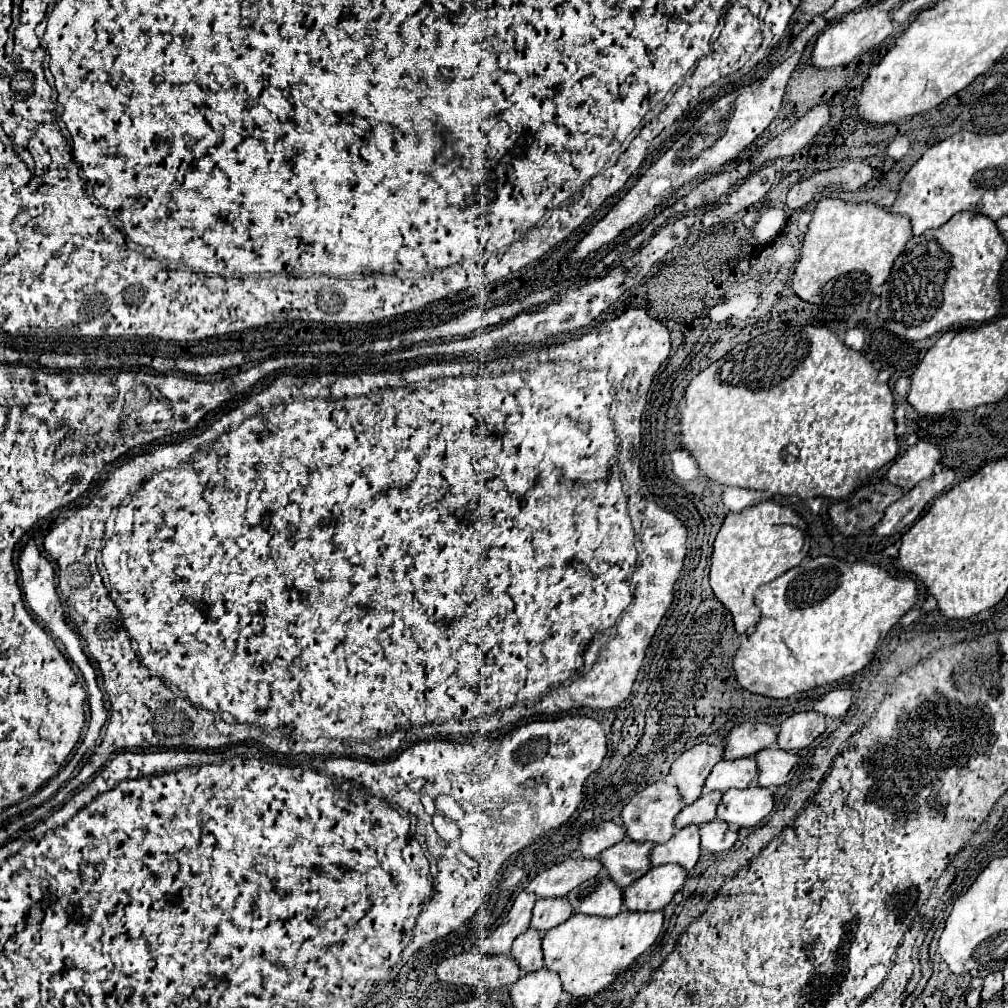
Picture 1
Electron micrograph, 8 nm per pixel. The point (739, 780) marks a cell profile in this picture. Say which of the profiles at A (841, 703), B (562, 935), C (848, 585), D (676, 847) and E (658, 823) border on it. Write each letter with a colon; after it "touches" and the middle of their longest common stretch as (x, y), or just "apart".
A: apart
B: apart
C: apart
D: apart
E: apart

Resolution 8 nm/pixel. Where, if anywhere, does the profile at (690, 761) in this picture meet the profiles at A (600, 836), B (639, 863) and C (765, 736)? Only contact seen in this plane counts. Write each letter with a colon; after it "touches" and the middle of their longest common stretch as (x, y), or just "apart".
A: apart
B: apart
C: touches (724, 750)

